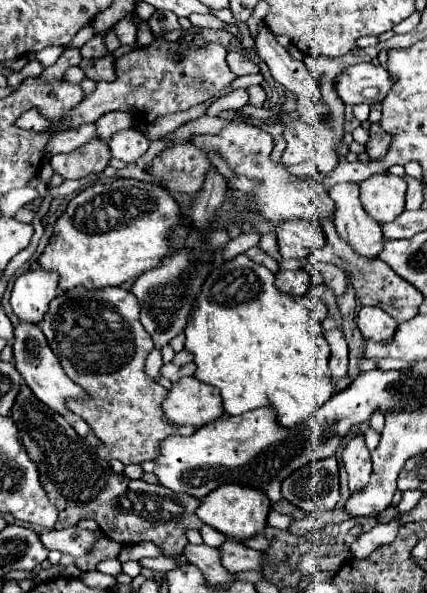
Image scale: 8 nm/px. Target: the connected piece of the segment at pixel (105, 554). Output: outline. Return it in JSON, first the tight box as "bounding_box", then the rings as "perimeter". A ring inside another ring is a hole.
{"bounding_box":[77,537,125,571],"perimeter":[[[101,537],[101,539],[97,541],[97,545],[93,547],[93,555],[91,555],[89,559],[79,559],[79,561],[77,561],[77,567],[81,567],[83,571],[91,571],[91,569],[95,569],[95,565],[97,565],[99,561],[117,557],[123,547],[125,547],[125,545],[119,543],[119,541],[113,541],[113,539],[109,539],[109,537]]]}

